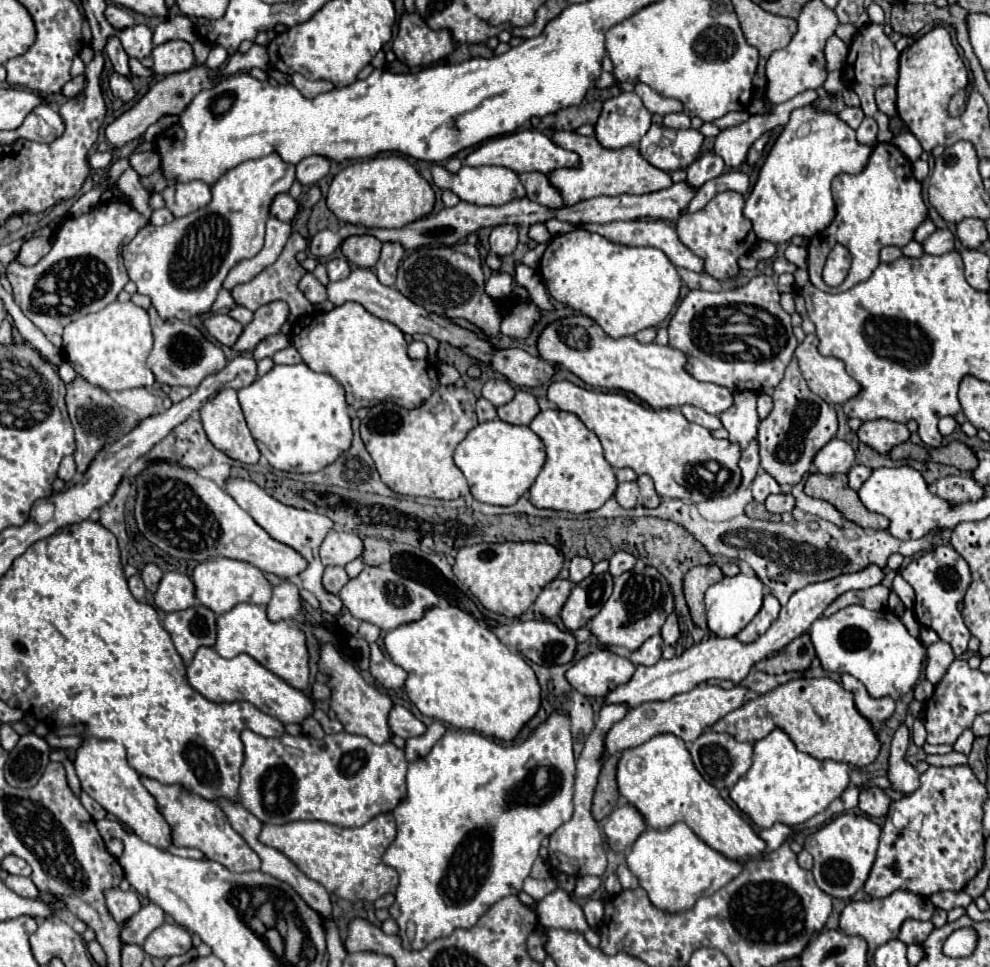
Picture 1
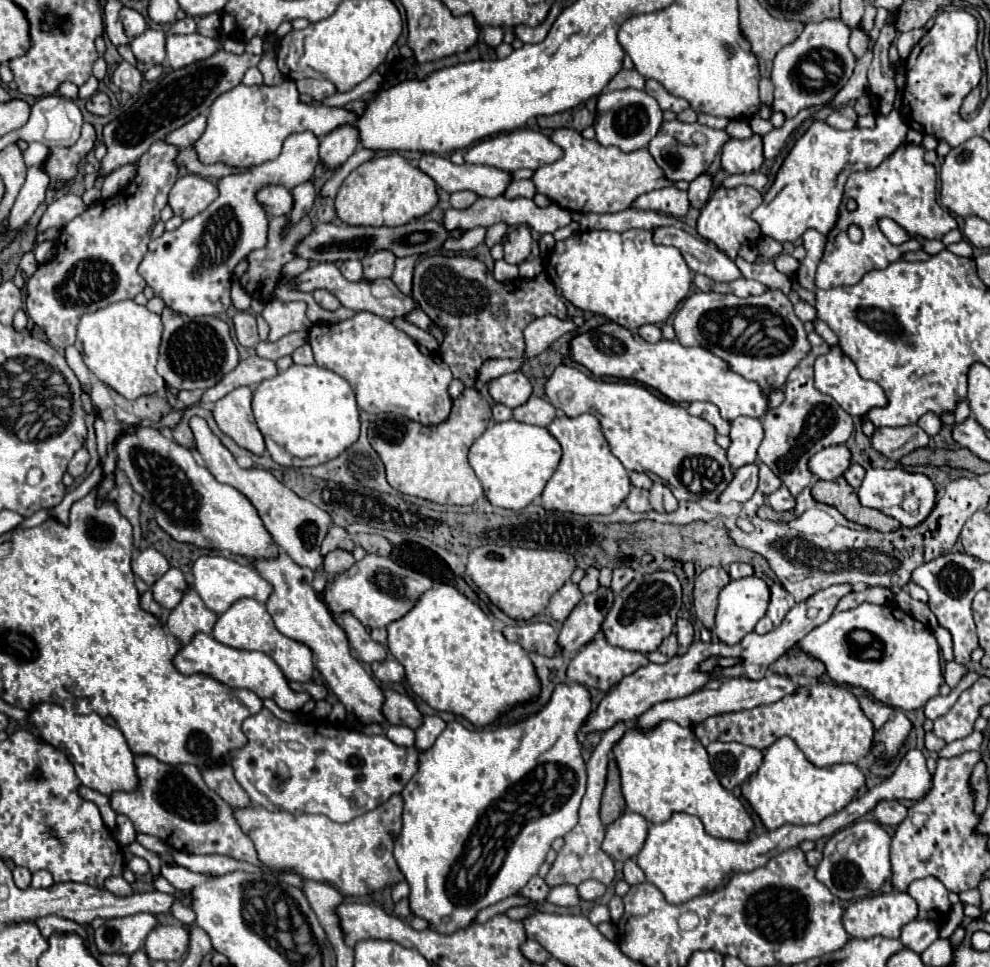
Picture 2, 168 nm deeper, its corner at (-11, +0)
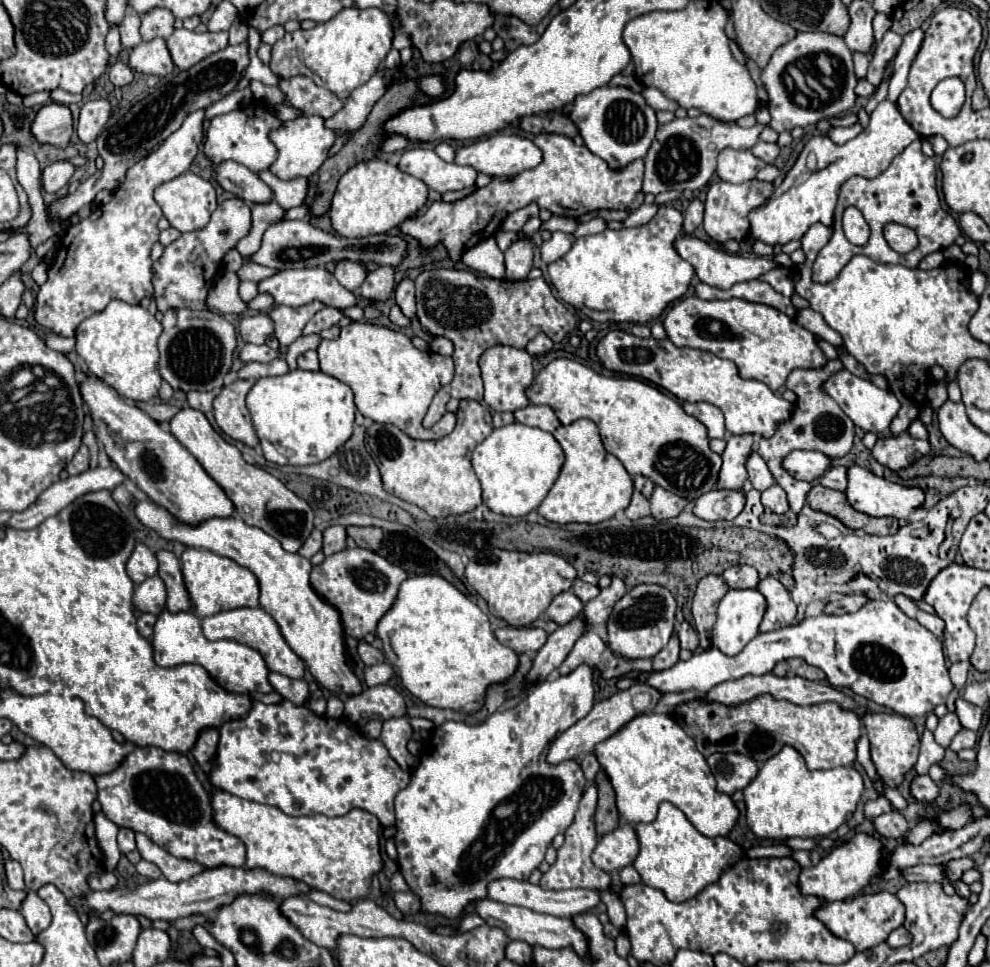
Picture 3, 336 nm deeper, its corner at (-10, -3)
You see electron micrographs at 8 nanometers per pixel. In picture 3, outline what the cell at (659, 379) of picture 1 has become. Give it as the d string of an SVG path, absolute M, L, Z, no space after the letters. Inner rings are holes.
M611 331L607 333L597 349L595 349L601 365L609 371L641 377L657 387L663 387L671 395L681 401L697 403L707 401L717 405L725 415L727 431L733 435L741 433L757 433L763 437L771 437L777 429L777 423L787 421L791 415L791 403L785 401L779 393L773 393L761 381L747 381L741 379L737 367L729 359L721 359L709 351L689 349L689 347L675 347L669 339L641 339L631 333Z

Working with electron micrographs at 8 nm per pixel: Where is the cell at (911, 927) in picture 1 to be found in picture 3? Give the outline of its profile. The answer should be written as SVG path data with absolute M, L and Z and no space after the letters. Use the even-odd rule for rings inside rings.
M899 927L899 929L895 929L889 937L887 937L887 943L891 945L891 947L905 947L905 945L909 945L911 943L911 935L909 935L909 931L905 929L905 927Z

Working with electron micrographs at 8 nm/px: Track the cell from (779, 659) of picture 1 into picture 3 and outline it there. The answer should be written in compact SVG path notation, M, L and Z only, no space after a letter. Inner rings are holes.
M787 659L787 661L781 661L781 663L775 665L773 673L779 675L779 677L799 675L799 677L805 677L805 679L811 679L811 681L821 681L821 679L825 679L825 675L823 675L823 671L821 671L819 667L807 665L803 659Z

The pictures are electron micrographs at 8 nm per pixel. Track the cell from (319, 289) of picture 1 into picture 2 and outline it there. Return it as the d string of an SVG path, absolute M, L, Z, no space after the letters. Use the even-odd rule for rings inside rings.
M320 290L320 292L314 292L312 294L314 296L314 300L318 302L318 306L322 306L324 310L338 310L340 308L340 302L336 300L336 296L332 296L330 292L324 292L324 290Z

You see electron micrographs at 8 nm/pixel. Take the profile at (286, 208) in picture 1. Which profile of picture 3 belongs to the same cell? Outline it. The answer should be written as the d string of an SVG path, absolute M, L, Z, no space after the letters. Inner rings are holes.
M235 161L217 165L217 181L225 191L249 203L269 203L273 199L273 191L253 171Z

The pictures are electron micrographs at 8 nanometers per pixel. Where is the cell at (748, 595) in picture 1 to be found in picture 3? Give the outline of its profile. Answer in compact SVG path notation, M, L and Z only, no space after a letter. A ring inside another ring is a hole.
M729 589L719 601L711 643L725 655L737 655L759 631L765 597L757 589Z

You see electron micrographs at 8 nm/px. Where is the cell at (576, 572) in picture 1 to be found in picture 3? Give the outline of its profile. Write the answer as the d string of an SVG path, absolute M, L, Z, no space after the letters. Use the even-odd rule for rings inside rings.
M577 579L577 581L573 583L573 593L575 593L583 603L595 599L595 597L599 595L599 591L601 591L601 589L599 589L597 585L589 585L589 583L581 581L581 579Z

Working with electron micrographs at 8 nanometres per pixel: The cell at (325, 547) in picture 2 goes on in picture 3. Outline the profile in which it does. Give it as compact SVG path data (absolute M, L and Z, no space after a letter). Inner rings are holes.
M315 529L315 531L311 533L311 537L305 541L305 545L299 549L299 555L311 559L317 551L321 551L321 547L323 547L323 533Z

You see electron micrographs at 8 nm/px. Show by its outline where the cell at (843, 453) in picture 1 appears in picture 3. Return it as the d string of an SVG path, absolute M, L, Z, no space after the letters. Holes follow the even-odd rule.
M793 451L783 461L783 467L795 479L803 479L809 483L823 477L829 465L831 465L831 459L827 459L827 455L823 455L821 451Z

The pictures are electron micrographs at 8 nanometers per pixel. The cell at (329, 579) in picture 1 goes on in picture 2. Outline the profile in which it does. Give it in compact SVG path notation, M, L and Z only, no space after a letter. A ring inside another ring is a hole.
M332 550L324 556L324 570L328 576L334 576L336 572L342 572L344 568L350 568L354 564L354 558L352 558L352 552L348 550Z

